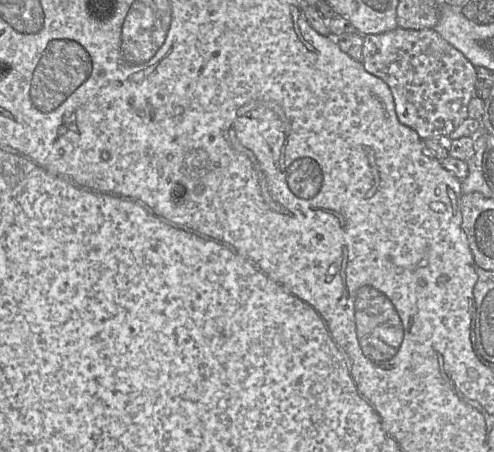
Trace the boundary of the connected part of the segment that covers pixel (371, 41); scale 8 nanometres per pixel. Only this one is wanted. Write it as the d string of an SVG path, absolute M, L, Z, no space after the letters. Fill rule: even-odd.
M397 27L381 34L363 36L362 64L371 74L382 79L390 88L398 120L413 129L423 139L449 136L468 118L468 105L475 94L476 67L433 28L405 29Z

